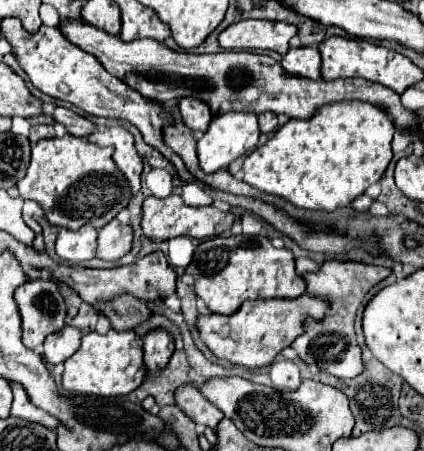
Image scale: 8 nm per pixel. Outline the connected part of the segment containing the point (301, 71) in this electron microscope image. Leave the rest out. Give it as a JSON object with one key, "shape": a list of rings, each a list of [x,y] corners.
{"shape":[[[317,47],[289,49],[287,55],[283,57],[281,65],[291,75],[321,79],[321,55],[319,55]]]}

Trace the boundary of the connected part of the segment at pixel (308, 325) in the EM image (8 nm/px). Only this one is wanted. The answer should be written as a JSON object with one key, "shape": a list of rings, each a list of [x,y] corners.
{"shape":[[[329,259],[325,261],[319,271],[313,273],[303,273],[303,279],[307,283],[307,293],[319,299],[325,299],[329,303],[329,311],[321,321],[307,317],[303,321],[303,335],[293,341],[293,349],[305,363],[317,363],[321,371],[327,371],[335,377],[341,379],[351,379],[353,375],[359,375],[363,371],[363,361],[361,361],[361,349],[357,347],[355,339],[355,313],[357,307],[361,305],[363,295],[381,279],[385,279],[391,271],[387,267],[377,267],[377,265],[365,265],[359,261],[337,261]]]}

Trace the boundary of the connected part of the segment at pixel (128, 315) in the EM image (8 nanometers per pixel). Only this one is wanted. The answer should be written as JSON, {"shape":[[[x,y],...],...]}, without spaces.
{"shape":[[[121,295],[113,299],[113,303],[103,303],[101,313],[111,319],[115,331],[133,331],[137,325],[141,325],[153,315],[147,303],[131,295]]]}

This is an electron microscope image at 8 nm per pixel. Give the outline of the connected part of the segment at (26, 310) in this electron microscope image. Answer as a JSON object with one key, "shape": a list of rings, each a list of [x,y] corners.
{"shape":[[[27,281],[15,291],[15,301],[23,319],[25,347],[39,351],[47,335],[65,327],[67,307],[55,281]]]}

